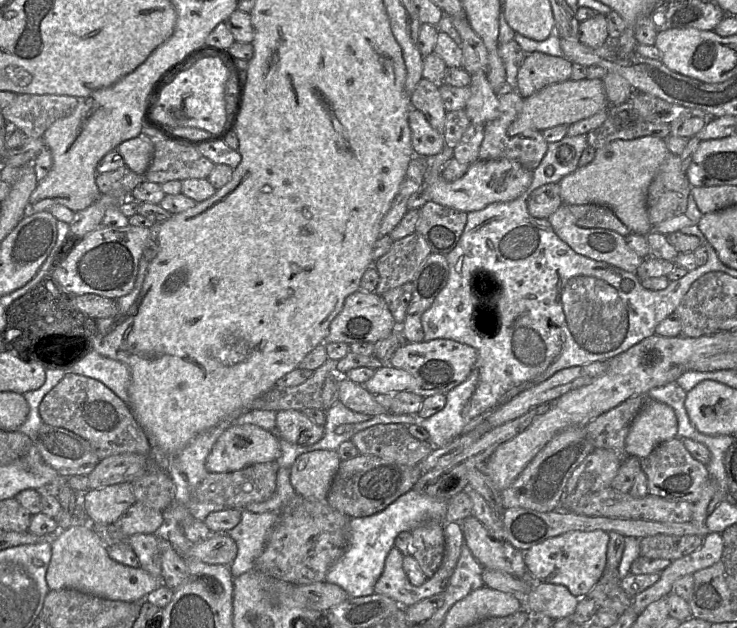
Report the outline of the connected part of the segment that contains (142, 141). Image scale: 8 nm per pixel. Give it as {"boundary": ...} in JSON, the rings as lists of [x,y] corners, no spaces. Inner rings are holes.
{"boundary":[[[141,133],[135,138],[122,142],[116,150],[123,157],[126,167],[144,175],[153,157],[154,144],[149,136]]]}

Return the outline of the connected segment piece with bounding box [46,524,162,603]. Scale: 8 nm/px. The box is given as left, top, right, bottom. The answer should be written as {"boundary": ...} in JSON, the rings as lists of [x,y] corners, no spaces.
{"boundary":[[[76,524],[59,531],[51,544],[51,560],[46,573],[50,591],[74,589],[107,600],[140,603],[162,585],[162,578],[156,578],[140,567],[125,566],[112,560],[108,547],[88,524]]]}

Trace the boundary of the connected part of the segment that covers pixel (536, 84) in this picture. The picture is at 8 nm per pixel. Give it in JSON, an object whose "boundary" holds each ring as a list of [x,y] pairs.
{"boundary":[[[534,52],[526,55],[516,78],[515,90],[523,98],[529,98],[543,88],[570,80],[572,63],[564,56],[551,56],[541,52]]]}

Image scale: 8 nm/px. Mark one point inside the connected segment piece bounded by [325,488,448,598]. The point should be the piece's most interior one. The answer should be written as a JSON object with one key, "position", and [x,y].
{"position":[371,538]}

